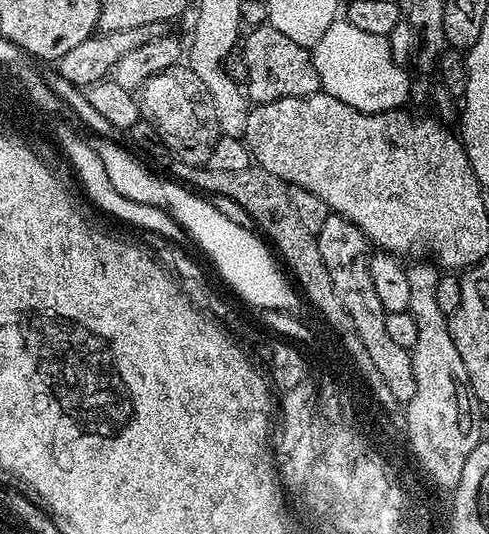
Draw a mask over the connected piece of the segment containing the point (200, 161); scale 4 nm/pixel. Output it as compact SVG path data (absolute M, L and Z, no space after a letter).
M181 63L170 66L166 71L146 79L146 83L138 90L140 102L140 115L143 120L151 123L158 131L161 142L168 145L177 154L179 160L188 165L207 165L210 159L210 151L214 151L214 143L222 136L218 127L218 111L214 111L214 99L210 91L206 91L206 83L194 75L194 71L187 64Z

